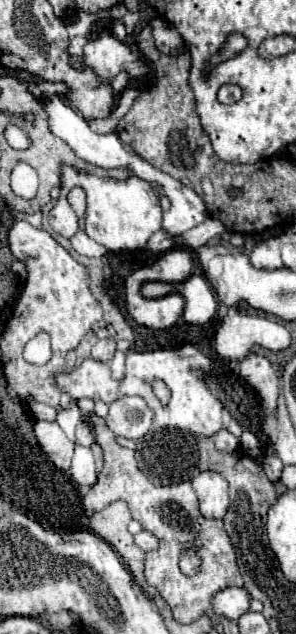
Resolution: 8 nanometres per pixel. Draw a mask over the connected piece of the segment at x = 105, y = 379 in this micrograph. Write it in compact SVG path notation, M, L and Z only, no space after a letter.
M94 359L82 361L82 365L74 367L70 373L58 373L56 387L68 393L72 399L88 397L94 401L114 403L120 397L118 383L112 379L110 367Z

